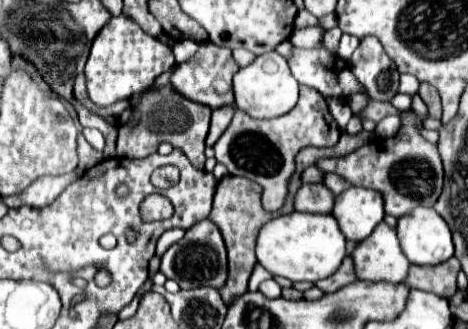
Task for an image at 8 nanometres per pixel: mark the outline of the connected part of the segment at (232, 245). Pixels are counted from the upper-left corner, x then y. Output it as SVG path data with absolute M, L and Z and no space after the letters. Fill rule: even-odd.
M227 175L219 181L217 189L215 189L215 197L213 197L213 209L209 213L209 221L213 221L221 235L223 241L227 245L227 253L229 253L229 279L227 283L219 289L221 297L225 299L225 303L229 305L233 297L243 295L247 291L247 281L253 273L253 267L257 263L255 257L255 239L259 235L259 229L271 221L277 213L267 213L261 207L261 187L245 177L233 177Z

